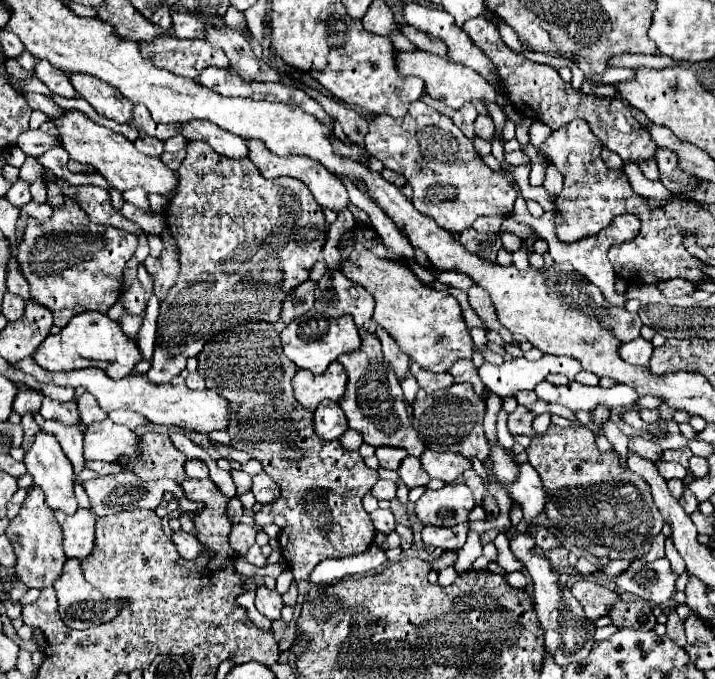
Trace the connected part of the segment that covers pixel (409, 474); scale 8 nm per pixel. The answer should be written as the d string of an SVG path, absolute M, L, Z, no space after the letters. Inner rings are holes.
M408 455L408 457L404 459L404 463L400 463L398 475L400 475L400 479L408 485L408 489L412 489L412 487L416 487L416 485L428 485L428 481L430 481L430 477L428 477L428 473L422 469L418 457L412 457L412 455Z

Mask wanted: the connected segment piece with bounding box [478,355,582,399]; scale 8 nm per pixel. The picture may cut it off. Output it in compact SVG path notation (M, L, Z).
M542 355L538 361L514 357L512 361L504 361L502 365L492 365L484 361L478 369L478 375L492 393L504 399L514 397L518 391L532 391L536 383L546 379L548 373L564 373L566 377L574 379L580 369L582 365L578 359Z

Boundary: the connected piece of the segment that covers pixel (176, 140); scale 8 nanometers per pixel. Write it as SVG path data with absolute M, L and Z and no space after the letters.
M182 135L170 137L170 139L166 139L166 141L164 141L164 151L172 154L176 153L176 151L184 149L184 147L186 147L186 143L188 143L188 141L184 141L184 139L182 139Z

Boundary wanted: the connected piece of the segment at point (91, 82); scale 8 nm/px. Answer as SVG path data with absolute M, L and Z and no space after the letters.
M70 75L70 81L78 95L86 99L100 115L114 119L116 123L132 121L132 103L124 99L114 87L92 75Z

